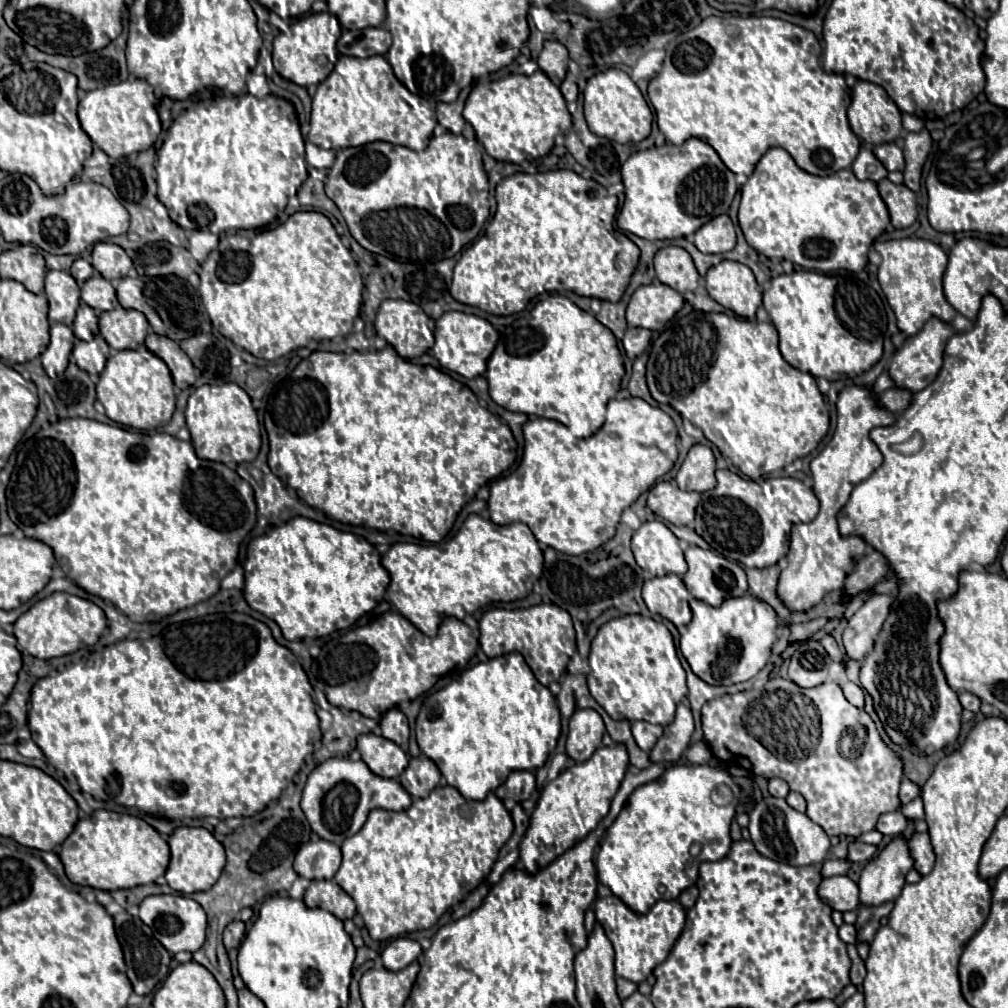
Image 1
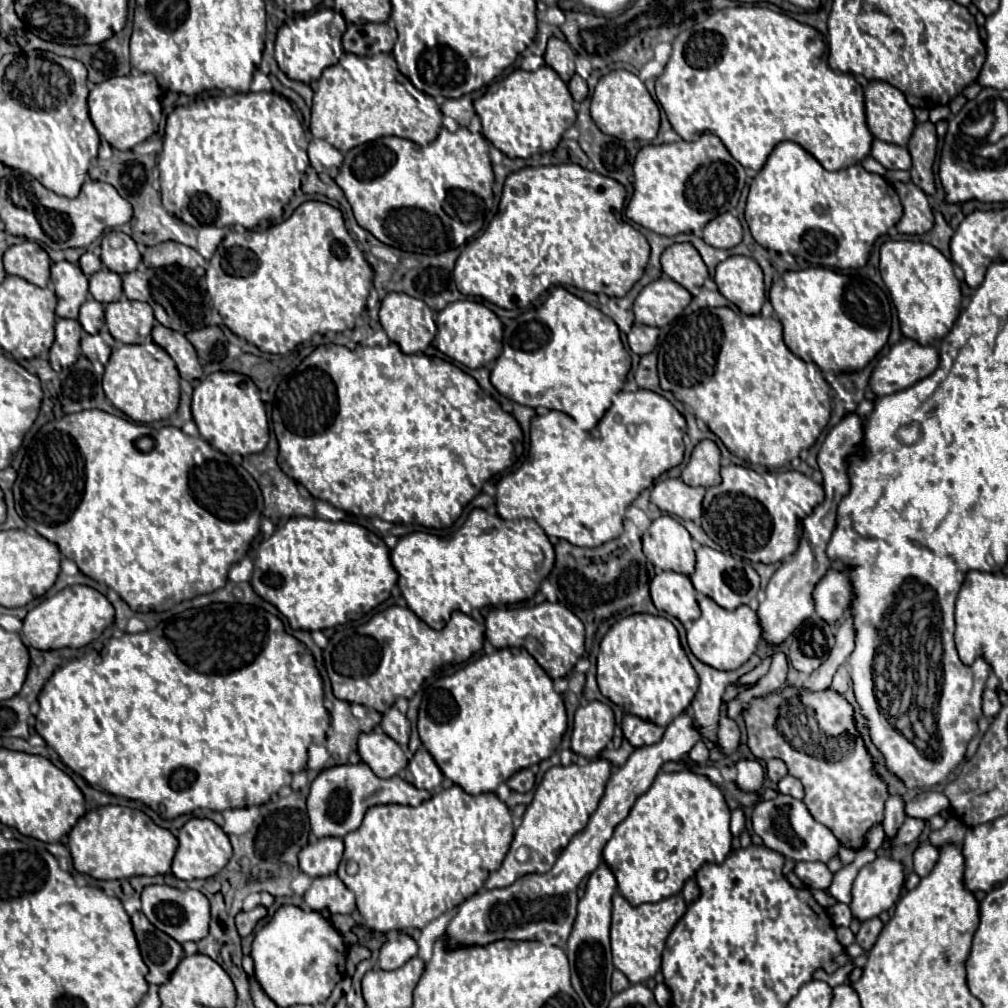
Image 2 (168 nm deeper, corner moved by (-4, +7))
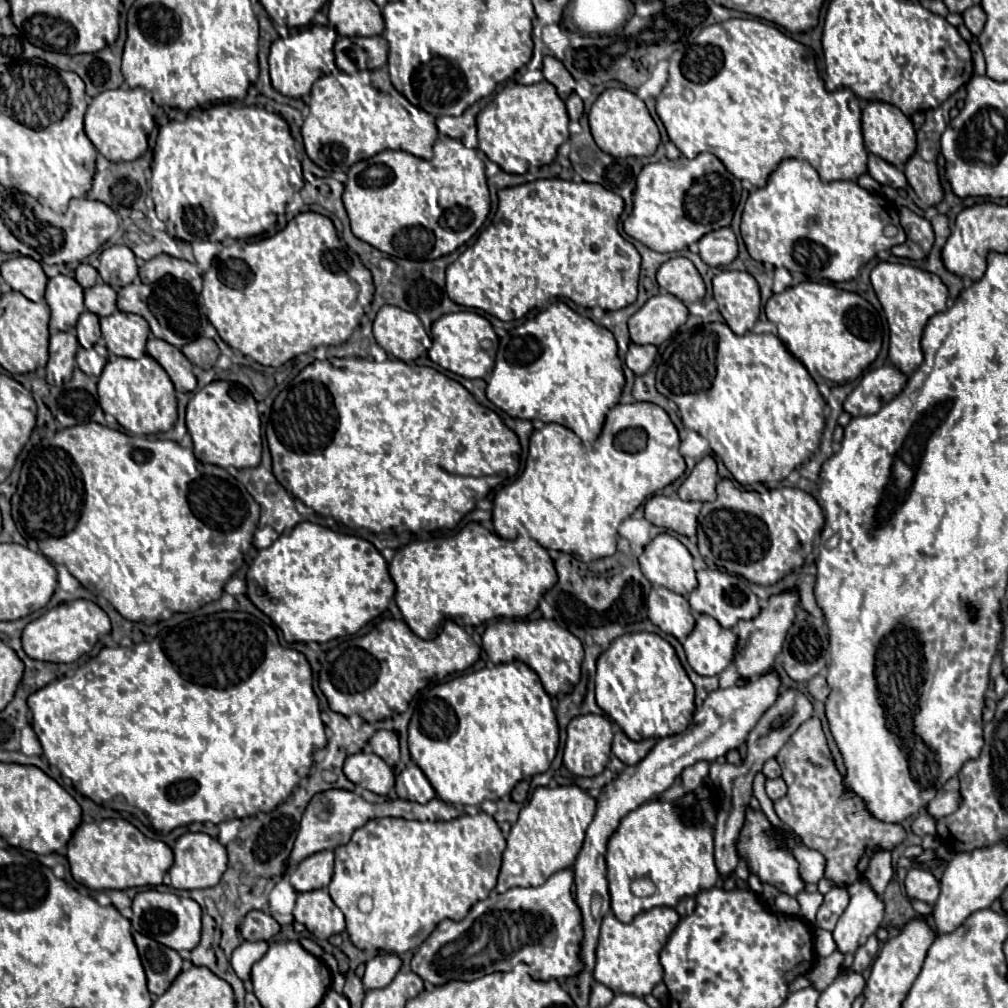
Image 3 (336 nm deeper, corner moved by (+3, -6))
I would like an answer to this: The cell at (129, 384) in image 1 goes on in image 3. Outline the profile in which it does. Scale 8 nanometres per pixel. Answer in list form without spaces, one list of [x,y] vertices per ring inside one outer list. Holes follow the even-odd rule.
[[[148,354],[140,359],[111,357],[111,361],[103,367],[103,373],[97,381],[97,389],[101,409],[113,415],[119,425],[133,435],[169,431],[177,421],[177,399],[173,383],[165,369]]]

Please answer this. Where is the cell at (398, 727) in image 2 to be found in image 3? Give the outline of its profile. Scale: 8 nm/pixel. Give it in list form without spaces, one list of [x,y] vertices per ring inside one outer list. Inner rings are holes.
[[[377,731],[371,739],[369,745],[375,755],[379,755],[389,767],[393,767],[399,761],[399,741],[393,731]]]

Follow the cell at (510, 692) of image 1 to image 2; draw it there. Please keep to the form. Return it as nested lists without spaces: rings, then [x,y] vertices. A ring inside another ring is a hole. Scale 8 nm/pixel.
[[[508,648],[482,656],[452,676],[434,680],[426,688],[418,714],[418,734],[422,744],[432,754],[444,776],[468,794],[492,792],[514,772],[546,760],[560,746],[566,728],[566,708],[562,696],[554,690],[550,676],[528,652],[524,656],[514,654]]]

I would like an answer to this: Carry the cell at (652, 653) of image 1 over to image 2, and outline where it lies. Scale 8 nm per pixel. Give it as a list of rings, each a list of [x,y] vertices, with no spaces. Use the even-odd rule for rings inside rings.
[[[632,614],[616,624],[610,626],[610,630],[604,634],[600,642],[600,654],[598,654],[598,686],[602,696],[612,700],[620,710],[630,712],[634,716],[646,718],[656,722],[658,726],[668,726],[682,710],[686,710],[698,690],[698,674],[694,672],[686,652],[680,646],[678,632],[670,620],[664,616],[652,616],[652,614]]]

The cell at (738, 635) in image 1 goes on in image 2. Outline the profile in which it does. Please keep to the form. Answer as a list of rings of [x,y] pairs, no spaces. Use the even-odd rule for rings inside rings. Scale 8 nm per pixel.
[[[696,594],[696,598],[698,598],[702,614],[698,620],[694,620],[692,628],[686,634],[692,654],[700,662],[716,670],[738,670],[742,664],[750,660],[758,644],[762,642],[762,624],[756,610],[752,610],[746,604],[738,606],[736,610],[724,610],[722,606],[718,606],[714,600],[706,598],[704,594]]]

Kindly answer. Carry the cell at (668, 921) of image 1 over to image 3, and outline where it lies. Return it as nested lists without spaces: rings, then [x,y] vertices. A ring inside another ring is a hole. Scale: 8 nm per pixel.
[[[655,907],[651,911],[643,911],[631,923],[621,923],[613,913],[607,913],[601,921],[601,935],[595,951],[597,955],[593,967],[595,981],[609,987],[615,995],[617,993],[629,993],[639,997],[649,995],[653,987],[663,981],[659,953],[677,923],[679,915],[673,907]]]

